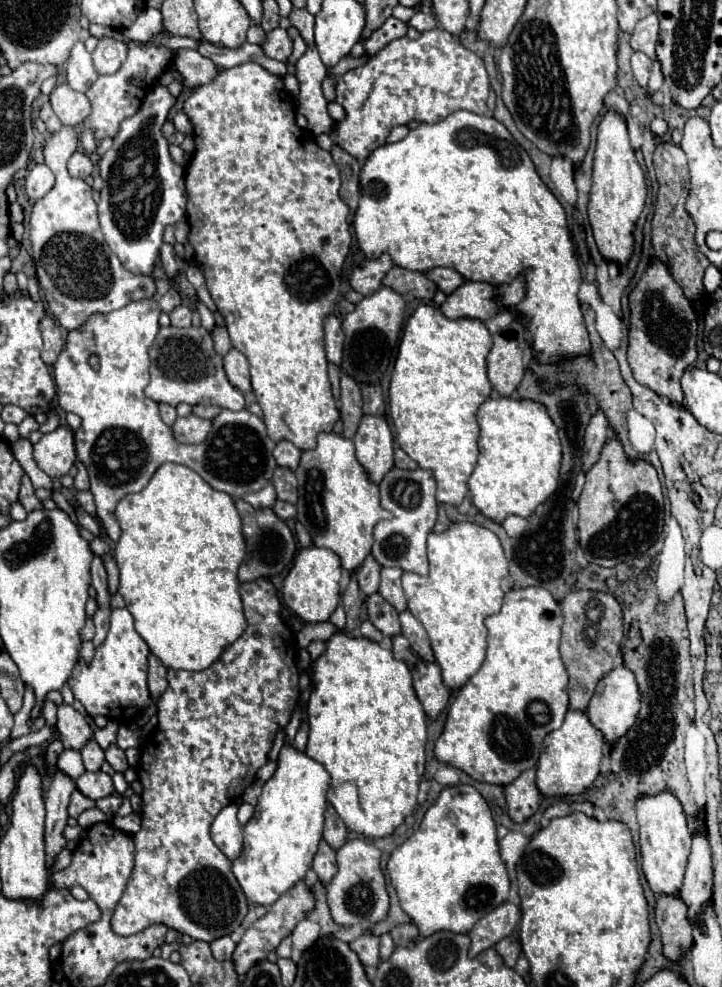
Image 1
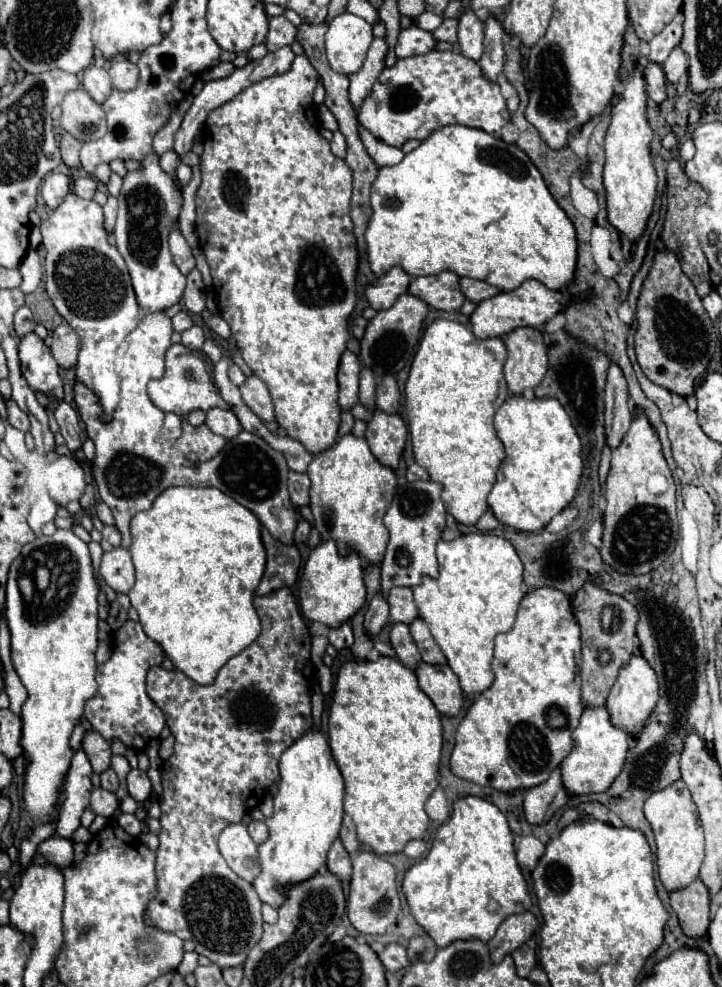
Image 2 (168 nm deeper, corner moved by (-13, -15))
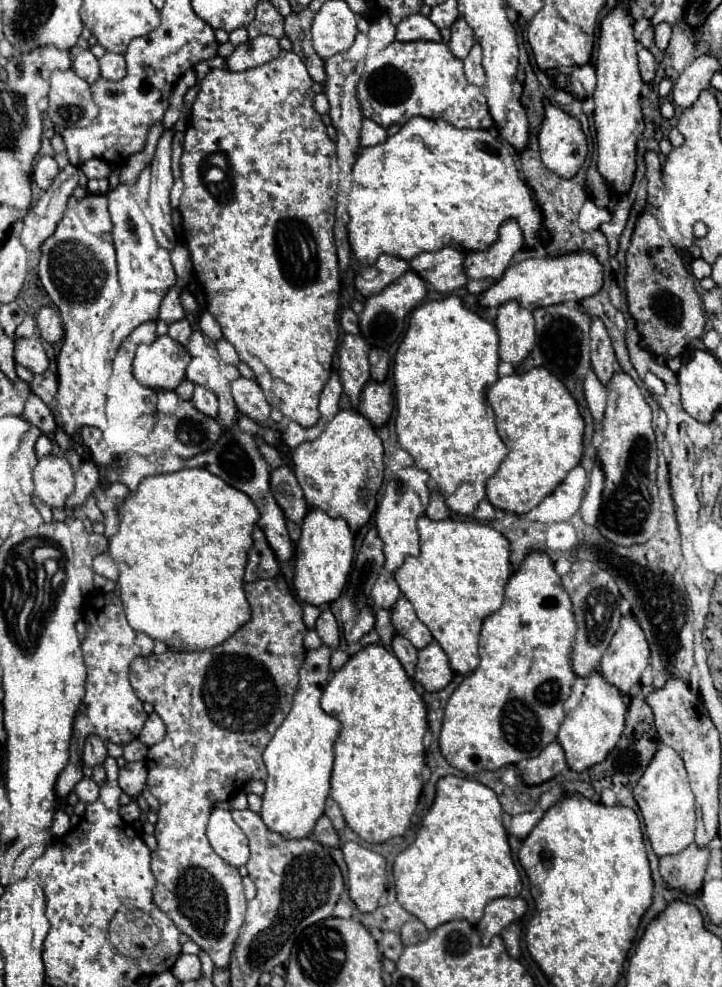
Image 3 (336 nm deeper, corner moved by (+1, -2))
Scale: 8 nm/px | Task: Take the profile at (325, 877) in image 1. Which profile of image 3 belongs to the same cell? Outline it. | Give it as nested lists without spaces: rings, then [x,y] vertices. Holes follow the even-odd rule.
[[[321,816],[321,818],[317,820],[317,824],[315,824],[315,828],[313,828],[313,838],[315,838],[319,844],[331,846],[331,848],[335,848],[335,846],[341,844],[337,830],[333,828],[333,824],[331,824],[331,820],[329,820],[327,816]]]

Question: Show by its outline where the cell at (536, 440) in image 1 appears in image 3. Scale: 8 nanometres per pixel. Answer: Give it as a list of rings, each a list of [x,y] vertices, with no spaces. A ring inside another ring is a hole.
[[[543,366],[523,374],[501,376],[487,390],[487,400],[495,412],[499,436],[509,450],[495,476],[487,480],[487,500],[505,512],[527,514],[579,464],[585,422],[565,384]]]

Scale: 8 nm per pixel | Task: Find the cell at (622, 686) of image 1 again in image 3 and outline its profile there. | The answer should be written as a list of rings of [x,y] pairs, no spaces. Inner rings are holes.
[[[627,614],[621,618],[619,630],[611,638],[611,644],[601,658],[599,670],[609,684],[621,690],[621,694],[629,694],[629,690],[641,680],[647,664],[649,644],[645,642],[645,632],[633,614]]]

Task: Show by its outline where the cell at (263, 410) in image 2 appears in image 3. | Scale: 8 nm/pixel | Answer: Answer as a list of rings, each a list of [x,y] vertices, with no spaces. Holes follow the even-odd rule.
[[[237,378],[231,382],[231,394],[235,398],[237,410],[245,416],[249,416],[253,422],[265,422],[271,414],[271,406],[265,400],[263,390],[259,388],[259,384],[255,380],[247,380],[247,378]]]

